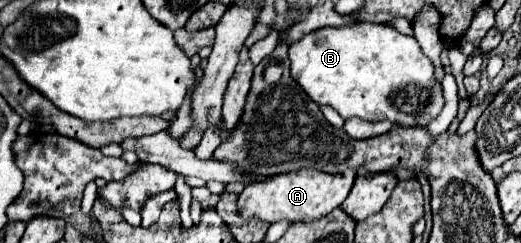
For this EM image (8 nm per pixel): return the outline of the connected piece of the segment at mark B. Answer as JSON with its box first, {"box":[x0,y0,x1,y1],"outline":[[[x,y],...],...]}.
{"box":[288,24,444,126],"outline":[[[350,24],[350,26],[336,26],[336,28],[318,28],[306,36],[302,36],[298,42],[292,42],[288,48],[288,58],[290,58],[290,74],[292,78],[302,86],[302,90],[316,102],[322,106],[332,106],[344,120],[348,118],[362,118],[362,120],[370,120],[370,122],[380,122],[380,120],[392,120],[400,126],[428,126],[428,122],[432,118],[436,118],[444,106],[444,96],[442,96],[442,86],[434,80],[434,66],[430,62],[430,58],[424,56],[424,52],[420,50],[416,38],[412,36],[404,36],[400,34],[396,28],[392,26],[376,26],[376,24]]]}

